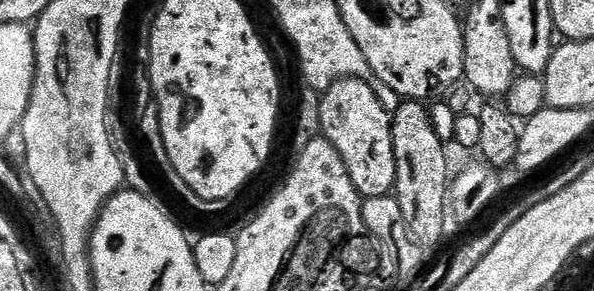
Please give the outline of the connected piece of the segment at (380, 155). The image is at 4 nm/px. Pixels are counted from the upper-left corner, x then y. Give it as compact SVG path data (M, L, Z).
M349 77L343 81L332 83L321 94L319 103L319 117L321 123L321 136L340 151L340 159L344 159L344 167L348 167L348 175L356 187L358 196L367 197L389 197L395 192L395 181L397 179L396 155L393 154L391 114L376 99L376 91L373 84L362 81L358 77Z

